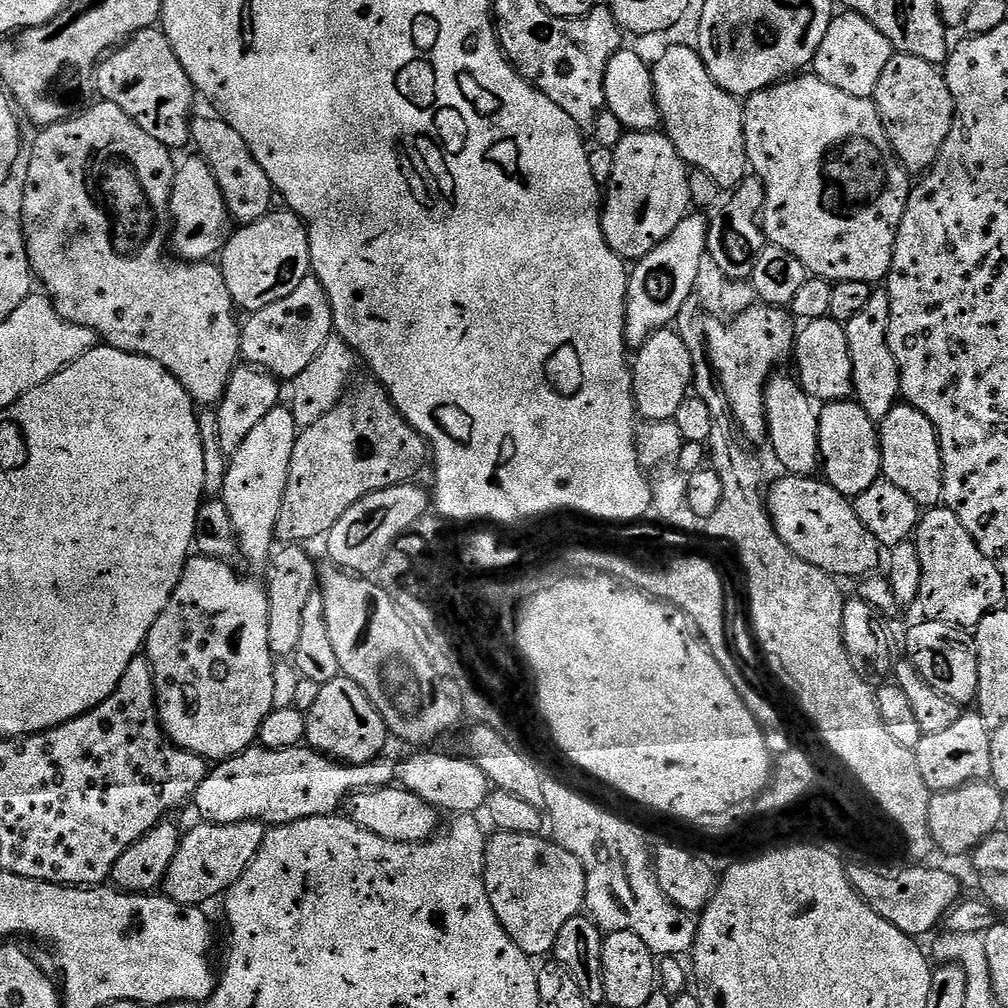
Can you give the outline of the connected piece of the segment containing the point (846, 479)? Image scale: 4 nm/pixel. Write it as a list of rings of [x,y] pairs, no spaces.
[[[855,399],[833,400],[821,407],[820,458],[823,479],[843,496],[855,498],[881,479],[882,440],[878,435],[878,424]]]

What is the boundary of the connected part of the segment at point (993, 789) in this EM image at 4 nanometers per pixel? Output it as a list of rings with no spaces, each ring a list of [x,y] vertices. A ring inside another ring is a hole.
[[[977,782],[967,784],[961,788],[955,788],[949,792],[938,792],[933,795],[930,802],[930,834],[932,843],[937,849],[949,852],[952,856],[960,856],[971,853],[973,848],[977,848],[991,832],[997,831],[1001,827],[1000,819],[1004,816],[1005,793],[1001,792],[995,784],[991,782]]]

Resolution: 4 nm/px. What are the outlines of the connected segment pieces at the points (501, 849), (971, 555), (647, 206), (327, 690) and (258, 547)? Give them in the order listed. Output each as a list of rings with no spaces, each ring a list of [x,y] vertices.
[[[497,831],[496,837],[491,837],[486,846],[486,854],[484,855],[484,881],[486,882],[486,894],[490,894],[490,906],[494,906],[494,914],[498,914],[498,922],[502,922],[502,926],[506,930],[506,934],[510,934],[510,938],[517,946],[524,951],[527,956],[539,958],[555,949],[558,942],[558,933],[561,932],[562,926],[566,926],[566,922],[570,922],[570,918],[581,915],[584,908],[584,899],[586,898],[586,874],[582,870],[582,862],[578,862],[578,858],[574,858],[574,854],[570,854],[570,850],[566,850],[561,844],[557,844],[555,839],[547,838],[543,835],[531,836],[530,834],[510,834],[509,832]]]
[[[943,506],[927,509],[914,533],[918,558],[922,558],[922,590],[918,601],[923,619],[946,622],[965,630],[975,629],[986,614],[997,611],[1004,600],[1006,582],[998,566],[974,542],[958,514]]]
[[[625,131],[615,148],[612,179],[602,200],[600,221],[606,242],[625,262],[642,259],[690,215],[689,165],[663,131]]]
[[[341,674],[338,678],[319,685],[315,692],[316,697],[313,698],[312,705],[306,708],[306,730],[304,734],[307,747],[314,748],[323,756],[341,764],[368,764],[369,761],[377,759],[383,753],[380,751],[383,750],[384,743],[390,740],[388,727],[384,725],[384,720],[370,702],[370,698],[366,698],[362,686],[358,686],[358,682],[354,682],[348,676]]]
[[[277,406],[250,430],[246,442],[231,453],[224,475],[222,499],[230,510],[230,522],[236,531],[239,555],[263,565],[274,551],[274,533],[282,498],[286,498],[286,478],[290,478],[290,458],[298,435],[296,415],[291,407]]]

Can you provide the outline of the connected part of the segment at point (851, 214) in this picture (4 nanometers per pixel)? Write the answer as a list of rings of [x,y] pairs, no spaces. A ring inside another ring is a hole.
[[[797,74],[778,84],[771,84],[768,88],[758,90],[743,101],[744,109],[744,137],[746,138],[746,154],[751,171],[764,183],[764,210],[762,213],[762,227],[767,243],[782,246],[789,254],[794,254],[798,262],[812,276],[820,276],[824,280],[849,280],[850,282],[866,282],[876,286],[878,282],[887,281],[888,271],[892,265],[892,255],[896,245],[896,235],[902,222],[902,214],[906,210],[908,196],[914,187],[910,173],[904,163],[896,157],[892,149],[890,138],[884,129],[882,118],[878,114],[875,103],[869,98],[854,98],[854,94],[846,94],[834,86],[822,82],[814,74]]]

